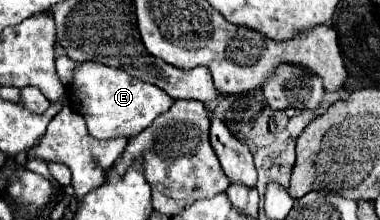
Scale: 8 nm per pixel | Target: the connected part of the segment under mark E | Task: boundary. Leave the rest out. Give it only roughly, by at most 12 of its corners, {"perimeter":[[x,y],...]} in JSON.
{"perimeter":[[97,61],[75,63],[69,105],[97,139],[135,137],[175,103]]}

